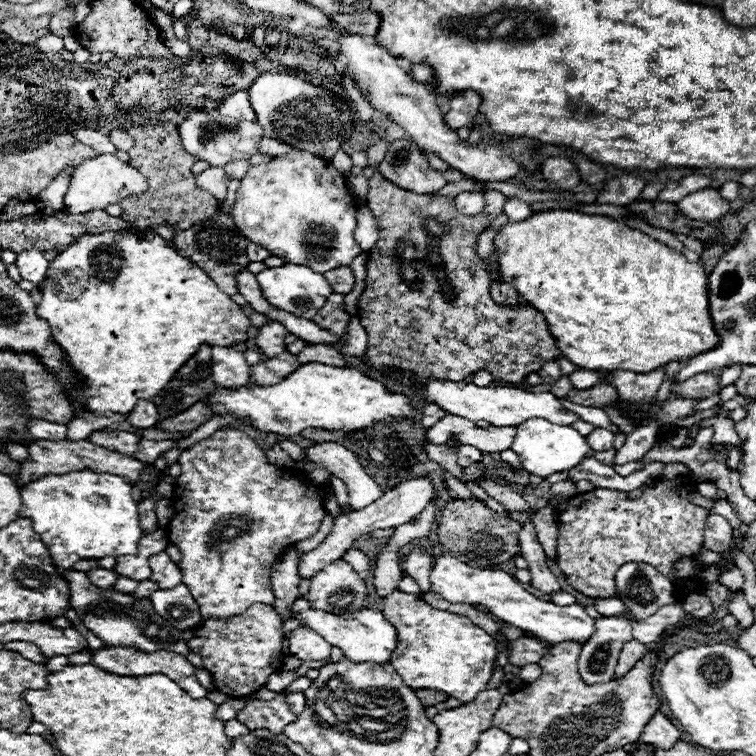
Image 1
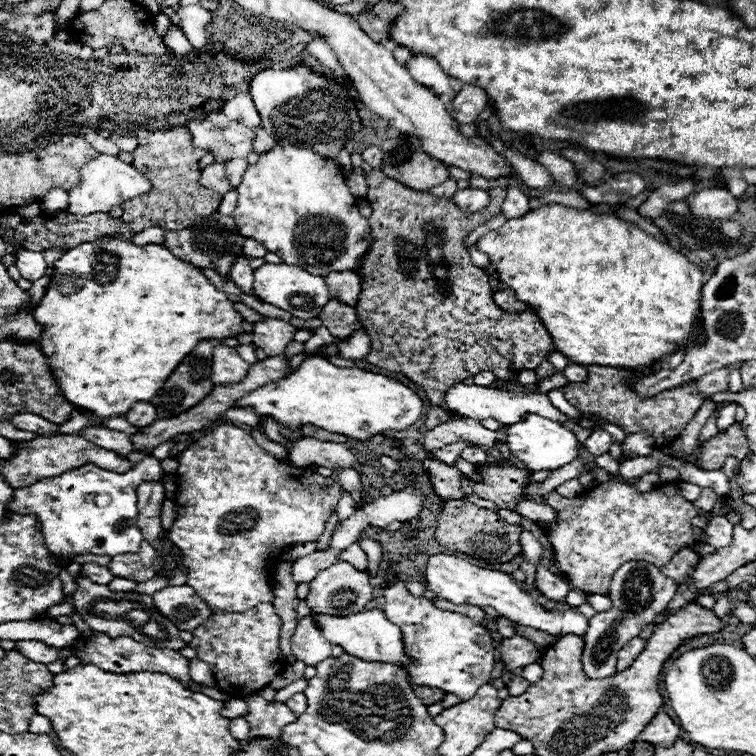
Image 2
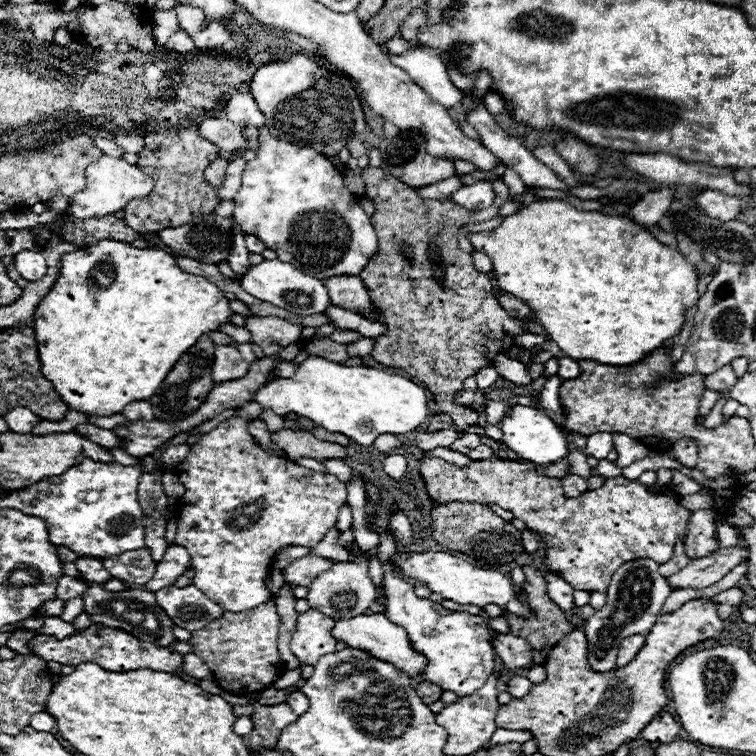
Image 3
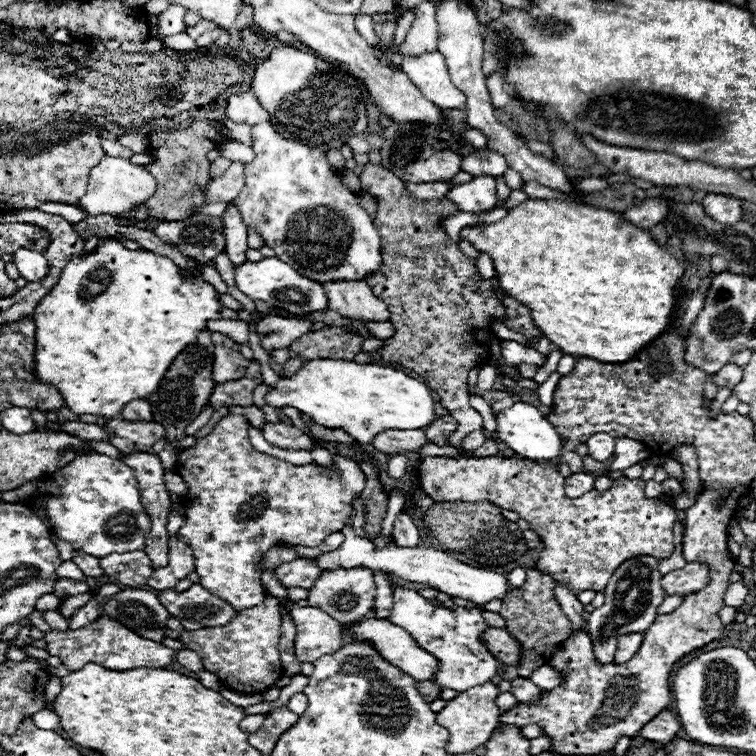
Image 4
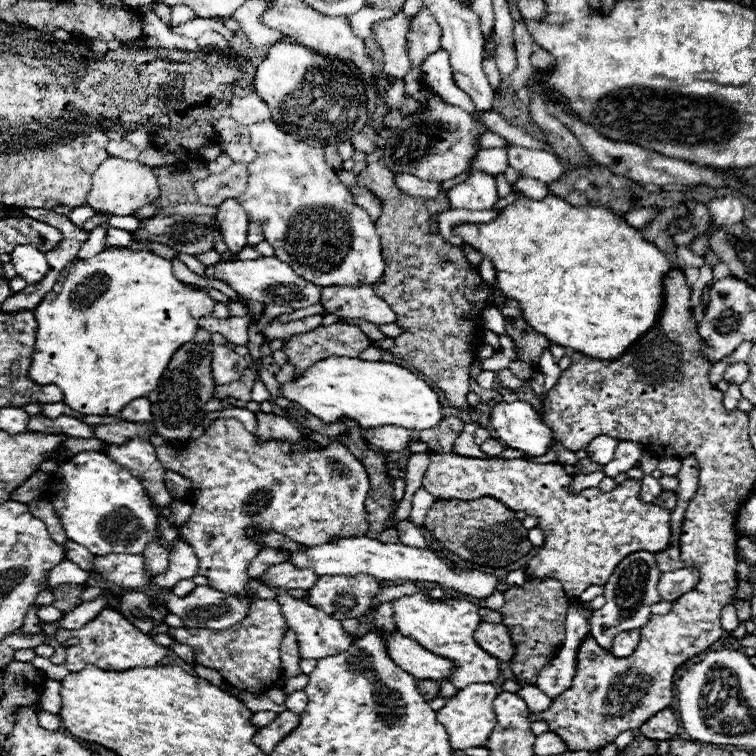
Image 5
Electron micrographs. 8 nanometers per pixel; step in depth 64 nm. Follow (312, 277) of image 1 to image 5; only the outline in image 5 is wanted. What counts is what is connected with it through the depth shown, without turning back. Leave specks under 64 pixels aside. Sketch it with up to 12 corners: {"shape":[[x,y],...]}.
{"shape":[[276,256],[208,268],[262,304],[294,310],[320,304],[322,288],[304,282]]}

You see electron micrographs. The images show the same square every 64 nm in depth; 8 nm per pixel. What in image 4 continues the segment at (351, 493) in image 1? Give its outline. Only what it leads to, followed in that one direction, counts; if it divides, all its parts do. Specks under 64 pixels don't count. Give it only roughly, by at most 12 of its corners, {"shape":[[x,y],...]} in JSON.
{"shape":[[266,424],[264,438],[284,450],[312,450],[314,442],[290,424]]}

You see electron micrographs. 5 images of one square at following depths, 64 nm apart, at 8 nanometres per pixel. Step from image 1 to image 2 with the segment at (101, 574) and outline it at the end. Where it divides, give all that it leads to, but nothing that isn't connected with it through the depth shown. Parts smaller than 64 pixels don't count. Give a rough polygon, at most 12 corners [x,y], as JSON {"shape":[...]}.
{"shape":[[84,564],[80,574],[94,584],[110,584],[114,580],[106,566]]}

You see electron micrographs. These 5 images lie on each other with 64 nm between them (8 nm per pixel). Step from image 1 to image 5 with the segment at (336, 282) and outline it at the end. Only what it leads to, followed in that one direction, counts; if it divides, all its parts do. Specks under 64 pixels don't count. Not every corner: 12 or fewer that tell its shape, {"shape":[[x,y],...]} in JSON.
{"shape":[[326,286],[338,318],[392,324],[396,314],[370,286]]}

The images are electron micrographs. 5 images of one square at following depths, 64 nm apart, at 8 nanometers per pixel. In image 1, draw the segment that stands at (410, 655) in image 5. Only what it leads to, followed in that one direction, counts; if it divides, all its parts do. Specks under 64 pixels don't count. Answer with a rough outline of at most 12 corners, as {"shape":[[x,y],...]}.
{"shape":[[304,596],[292,604],[352,662],[386,664],[396,630],[378,610],[328,614]]}

